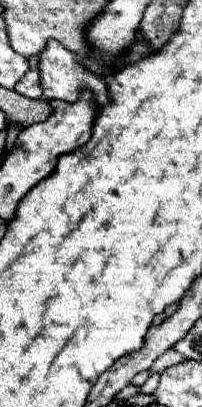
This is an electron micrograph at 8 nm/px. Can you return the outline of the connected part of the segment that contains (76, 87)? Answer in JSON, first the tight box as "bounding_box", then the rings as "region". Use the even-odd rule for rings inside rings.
{"bounding_box":[39,39,109,107],"region":[[[55,39],[47,41],[45,49],[41,51],[39,55],[39,75],[41,75],[41,87],[45,89],[45,99],[61,99],[61,101],[69,101],[73,103],[83,89],[89,89],[95,99],[97,99],[97,105],[103,107],[107,101],[109,101],[109,91],[107,91],[107,85],[105,85],[105,79],[99,77],[99,75],[93,75],[91,71],[87,71],[79,61],[77,61],[77,55],[73,55],[71,51],[67,51],[61,43],[57,43]]]}

